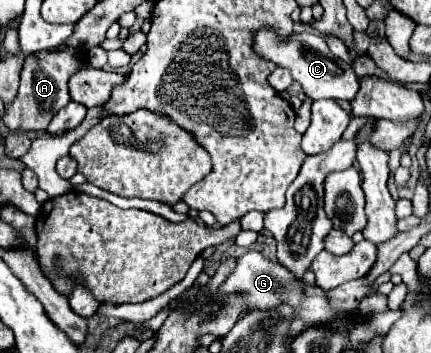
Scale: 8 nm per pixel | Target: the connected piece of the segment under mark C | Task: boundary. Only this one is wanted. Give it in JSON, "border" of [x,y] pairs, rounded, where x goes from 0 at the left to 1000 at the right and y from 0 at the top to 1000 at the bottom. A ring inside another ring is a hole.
{"border":[[[603,79],[585,96],[585,136],[589,147],[650,187],[673,198],[677,221],[687,232],[696,232],[696,244],[705,249],[710,272],[719,272],[724,283],[742,283],[742,278],[789,278],[789,283],[817,283],[835,249],[831,238],[831,215],[821,210],[817,187],[803,181],[798,170],[784,170],[761,125],[752,119],[752,108],[742,96],[719,96],[719,91],[696,91],[696,96],[677,96],[668,108],[654,108],[636,79]]]}

